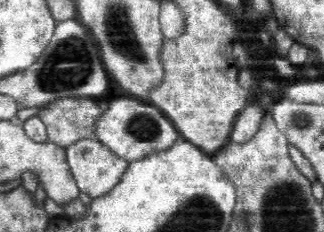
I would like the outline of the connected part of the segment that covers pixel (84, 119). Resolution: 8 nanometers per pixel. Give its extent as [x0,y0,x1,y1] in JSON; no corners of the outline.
[37,97,106,149]

